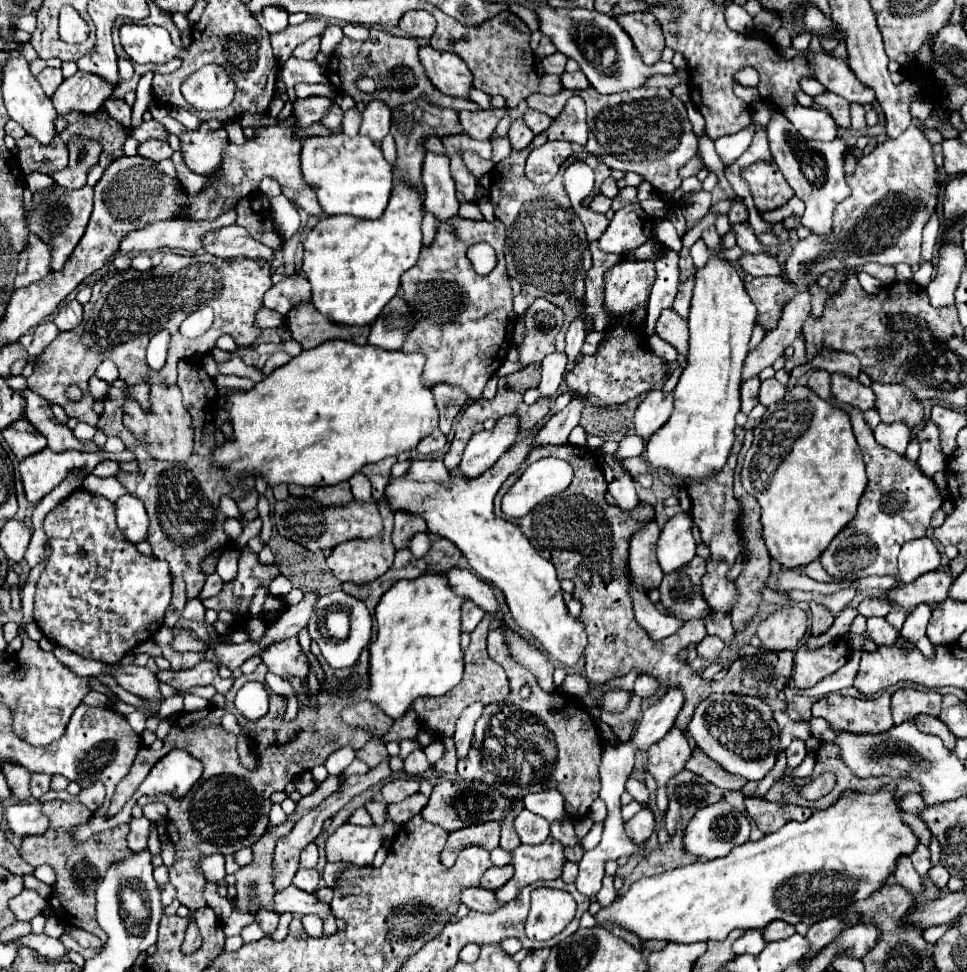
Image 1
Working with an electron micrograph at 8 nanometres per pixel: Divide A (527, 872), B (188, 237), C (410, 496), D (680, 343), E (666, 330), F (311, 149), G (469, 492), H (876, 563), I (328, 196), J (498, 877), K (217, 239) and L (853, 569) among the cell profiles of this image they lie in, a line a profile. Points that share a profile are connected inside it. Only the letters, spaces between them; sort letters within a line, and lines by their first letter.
A
B
C G
D E
F I
H L
J
K

